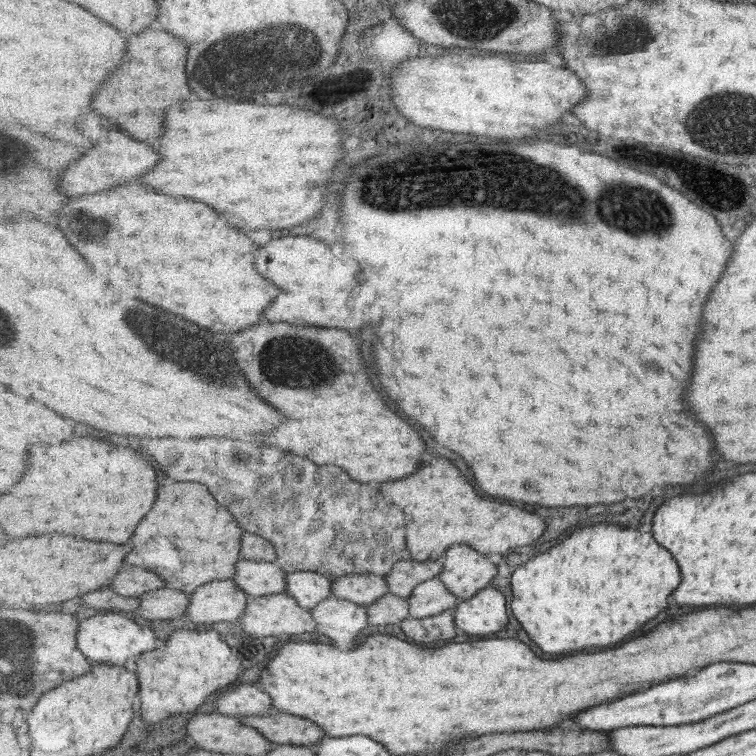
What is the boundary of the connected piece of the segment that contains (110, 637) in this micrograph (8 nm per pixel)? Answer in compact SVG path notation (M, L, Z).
M99 612L80 621L77 630L77 646L81 652L94 663L111 664L111 666L125 666L125 662L133 656L145 655L151 650L159 648L155 630L149 626L141 626L133 621L131 615L118 612L117 614L100 614Z

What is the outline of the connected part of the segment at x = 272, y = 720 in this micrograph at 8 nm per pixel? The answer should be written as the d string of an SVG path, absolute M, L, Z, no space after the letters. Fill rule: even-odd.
M275 712L241 719L246 726L256 728L273 744L315 747L327 737L317 722L288 713Z

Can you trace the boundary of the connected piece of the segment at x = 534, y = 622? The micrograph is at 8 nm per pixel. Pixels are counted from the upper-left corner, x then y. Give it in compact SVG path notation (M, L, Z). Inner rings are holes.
M595 524L577 530L571 538L549 552L521 564L511 576L513 613L529 636L549 654L565 654L583 648L605 648L619 644L649 620L657 618L667 606L669 596L681 584L681 568L667 548L651 532L629 530L613 524Z

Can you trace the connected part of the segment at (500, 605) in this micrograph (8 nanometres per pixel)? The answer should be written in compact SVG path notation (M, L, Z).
M489 586L456 608L456 624L467 634L501 632L509 624L509 606L503 592Z

